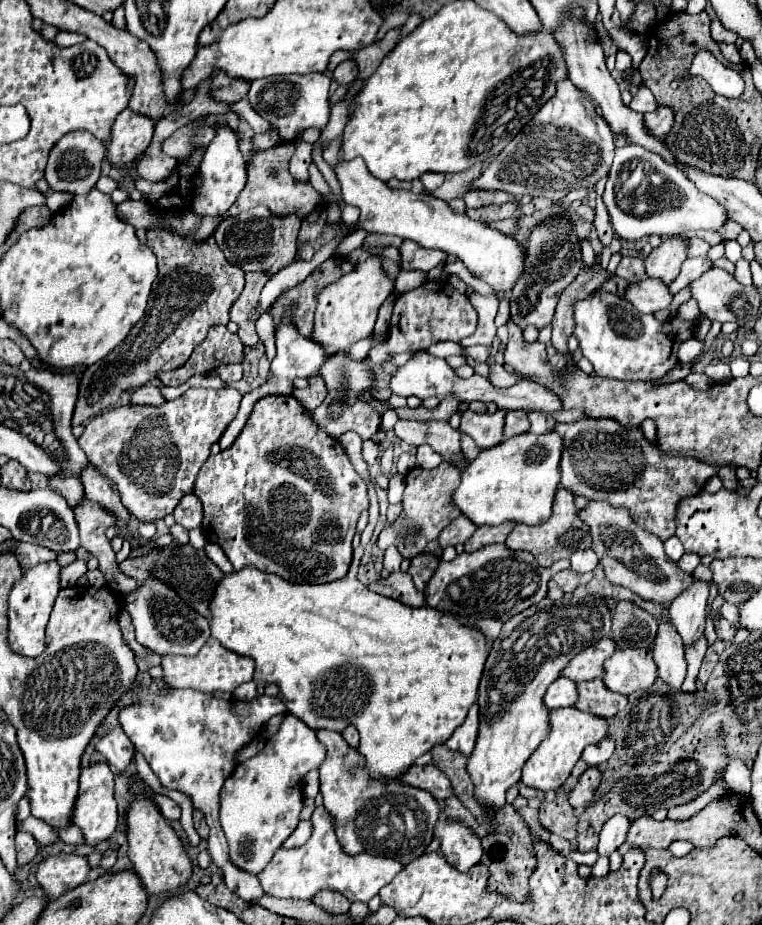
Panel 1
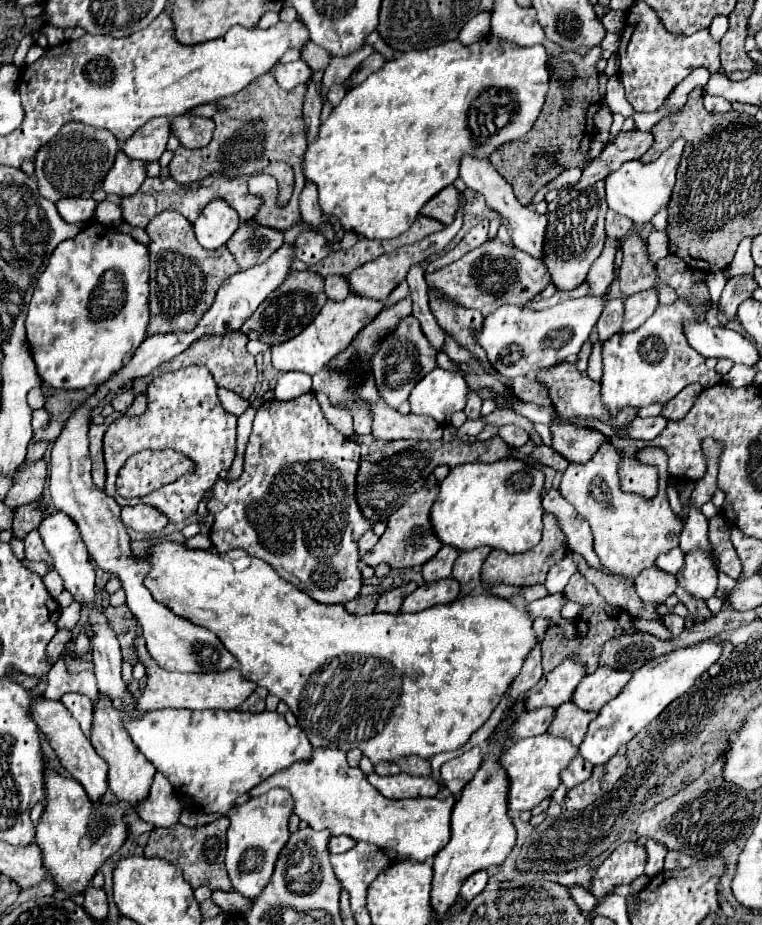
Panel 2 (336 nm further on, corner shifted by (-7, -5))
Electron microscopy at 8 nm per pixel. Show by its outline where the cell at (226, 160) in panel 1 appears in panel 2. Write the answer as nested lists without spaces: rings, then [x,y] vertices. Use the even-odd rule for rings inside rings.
[[[214,200],[210,206],[204,208],[200,218],[194,222],[194,232],[204,248],[216,250],[230,240],[238,226],[240,220],[236,212],[228,208],[228,204],[224,204],[222,200]]]

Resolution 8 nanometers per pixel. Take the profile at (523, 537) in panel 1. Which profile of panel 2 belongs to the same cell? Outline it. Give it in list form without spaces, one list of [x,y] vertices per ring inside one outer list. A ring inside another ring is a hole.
[[[544,514],[544,532],[542,532],[542,540],[528,552],[522,552],[518,556],[508,556],[506,552],[496,552],[492,550],[490,556],[486,558],[482,572],[480,572],[480,580],[484,590],[488,590],[490,586],[496,584],[510,584],[510,586],[518,586],[518,584],[544,584],[546,580],[546,572],[550,570],[550,566],[558,564],[562,558],[566,556],[566,536],[558,526],[558,520],[554,514]]]

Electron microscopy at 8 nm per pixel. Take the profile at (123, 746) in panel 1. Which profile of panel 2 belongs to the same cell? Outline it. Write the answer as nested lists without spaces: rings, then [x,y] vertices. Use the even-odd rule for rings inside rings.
[[[72,692],[64,694],[60,700],[70,710],[70,714],[80,722],[84,734],[88,734],[90,724],[92,724],[92,700],[84,694],[72,694]]]

